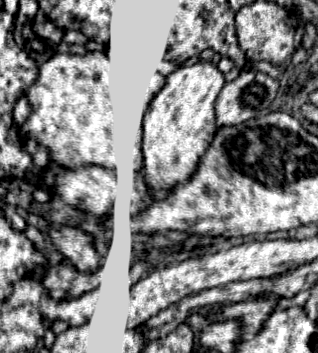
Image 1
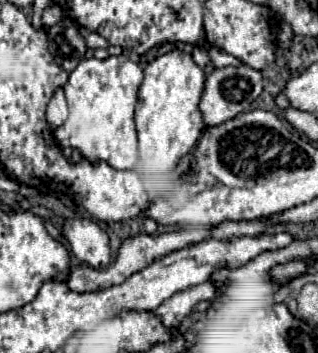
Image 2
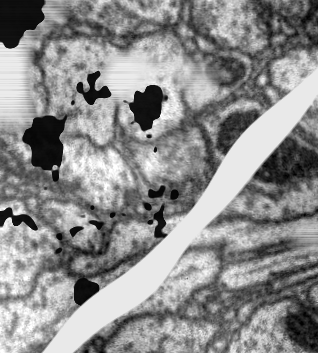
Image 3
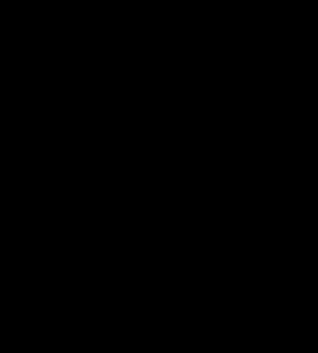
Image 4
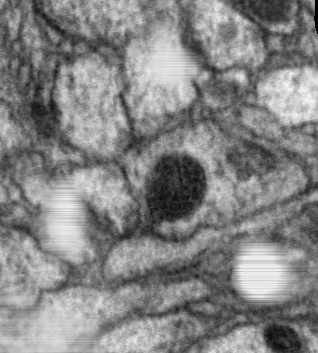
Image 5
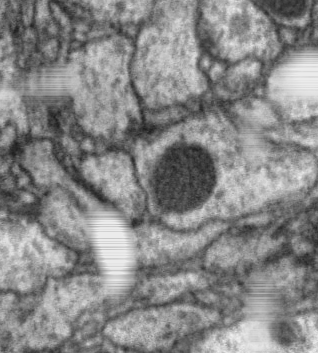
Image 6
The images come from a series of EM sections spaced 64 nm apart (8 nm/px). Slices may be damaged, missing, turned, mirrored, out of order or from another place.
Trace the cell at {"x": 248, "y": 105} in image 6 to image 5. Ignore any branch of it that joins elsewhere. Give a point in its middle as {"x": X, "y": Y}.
{"x": 260, "y": 123}

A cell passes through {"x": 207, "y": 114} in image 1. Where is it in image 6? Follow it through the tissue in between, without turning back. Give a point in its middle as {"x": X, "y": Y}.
{"x": 166, "y": 72}

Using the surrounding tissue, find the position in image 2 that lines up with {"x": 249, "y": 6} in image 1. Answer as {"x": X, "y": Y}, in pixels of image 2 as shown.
{"x": 219, "y": 0}

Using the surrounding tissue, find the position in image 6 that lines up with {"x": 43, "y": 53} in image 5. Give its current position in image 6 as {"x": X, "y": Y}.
{"x": 56, "y": 40}

